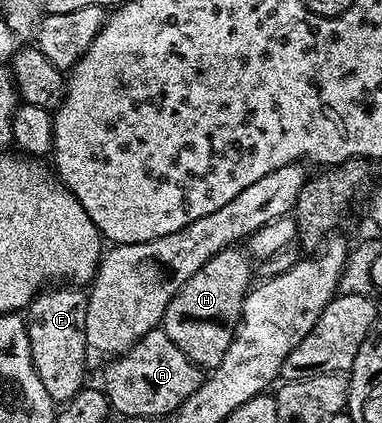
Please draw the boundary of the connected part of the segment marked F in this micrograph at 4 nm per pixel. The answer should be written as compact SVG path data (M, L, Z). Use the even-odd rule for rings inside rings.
M50 286L35 296L28 309L26 329L32 346L32 362L44 390L56 402L71 400L87 383L86 368L86 298L78 286Z

